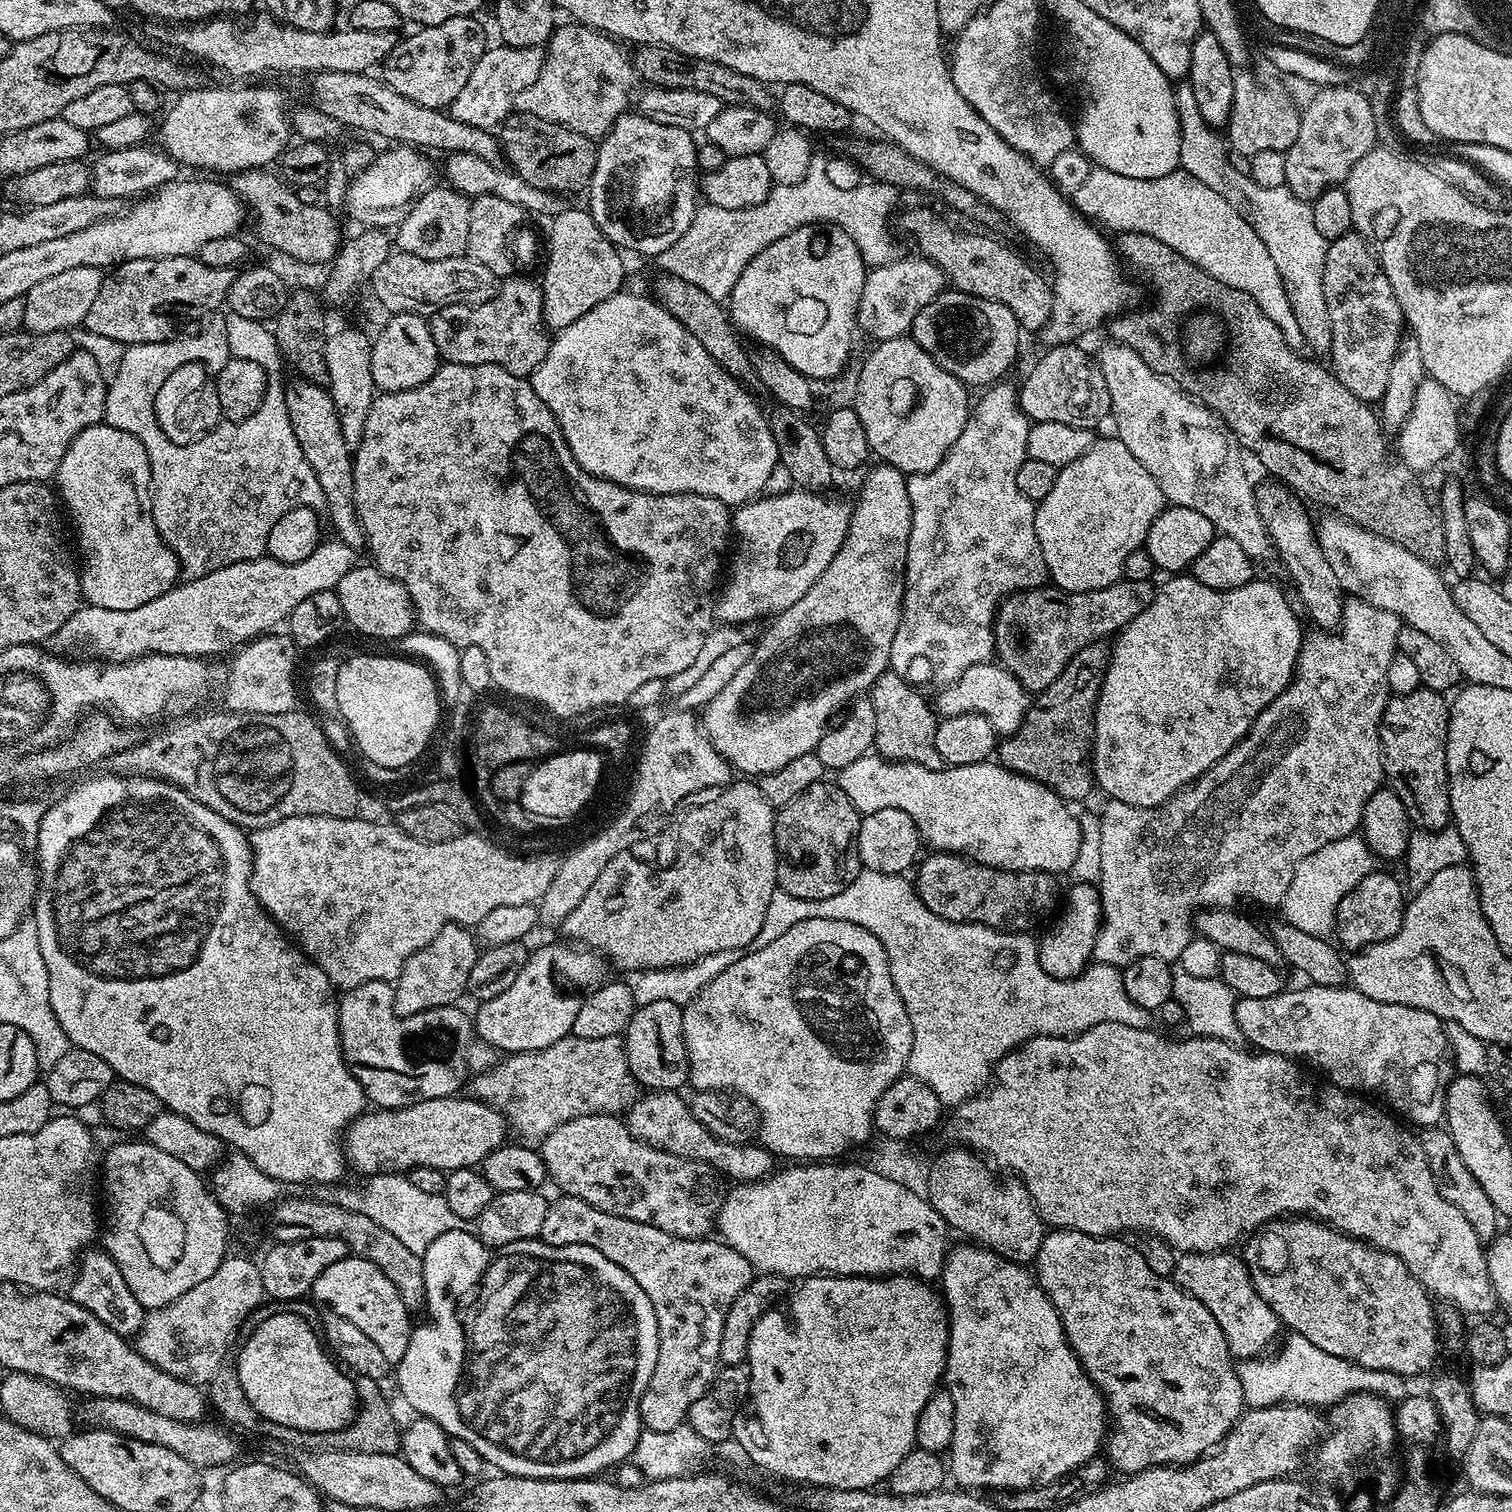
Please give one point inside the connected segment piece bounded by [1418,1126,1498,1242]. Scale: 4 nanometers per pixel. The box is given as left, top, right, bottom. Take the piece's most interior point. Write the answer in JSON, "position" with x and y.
{"position":[1455,1183]}

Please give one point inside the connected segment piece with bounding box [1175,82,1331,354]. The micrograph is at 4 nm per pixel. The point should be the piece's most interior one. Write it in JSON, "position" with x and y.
{"position":[1285,223]}

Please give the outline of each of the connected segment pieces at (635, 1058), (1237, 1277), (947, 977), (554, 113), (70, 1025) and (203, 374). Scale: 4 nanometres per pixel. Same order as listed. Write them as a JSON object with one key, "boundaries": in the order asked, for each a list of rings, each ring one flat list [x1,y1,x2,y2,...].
{"boundaries":[[[674,1002,641,1004,630,1018,628,1029,622,1033,624,1053,630,1074,641,1089,675,1092,688,1084,688,1055,682,1030,683,1021,683,1007]],[[1228,1250,1185,1252,1176,1261,1174,1279,1184,1291,1198,1298,1210,1314,1214,1314,1214,1322,1222,1326,1222,1334,1232,1357,1237,1361,1255,1360,1269,1351,1267,1348,1271,1346,1272,1339,1281,1335,1282,1325,1274,1310,1270,1310,1270,1306,1266,1306,1266,1302,1259,1297,1243,1259,1232,1254]],[[860,870,849,879,846,887,838,894,834,894,830,898,822,898,821,900,794,898,794,894,778,890,770,898,770,906,766,906,766,922,762,922,762,930,758,934,755,947,770,946,770,942,774,942,774,938,779,938,782,934,786,934,786,930,790,930,790,926,794,926,806,918,834,918,842,922,854,922,854,926,862,926,862,930,870,930,870,934,874,934,874,938,878,938,878,942,882,942,890,962,890,974,894,978,894,986,906,1006,906,1014,910,1014,912,1045,910,1046,910,1058,908,1059,908,1067,906,1069,907,1075,918,1078,918,1082,926,1082,926,1086,930,1086,930,1090,934,1090,934,1094,938,1094,938,1098,946,1106,965,1104,971,1096,977,1095,978,1089,989,1079,996,1063,1007,1052,1014,1051,1018,1045,1025,1044,1030,1038,1035,1036,1075,1036,1086,1031,1090,1026,1098,1026,1102,1022,1122,1022,1126,1026,1146,1028,1153,1023,1151,1020,1154,1020,1153,1013,1149,1009,1130,1002,1130,994,1126,994,1126,986,1124,985,1121,969,1109,964,1092,962,1088,964,1087,968,1079,976,1074,977,1072,980,1055,980,1050,974,1046,974,1042,970,1042,966,1039,965,1038,944,1035,939,1031,940,1033,938,1031,935,1017,934,1015,932,999,932,990,926,982,926,981,924,955,924,946,918,938,918,938,914,934,914,934,910,926,910,922,898,918,898,913,881,904,874,891,876,890,874,878,874,877,872]],[[561,23,553,31,538,78,518,94,514,108,516,112,534,114,534,118,554,122,583,136,602,138,616,119,629,111,628,95,638,84,636,70,629,53,624,53,613,37,585,24,567,23]],[[128,774,103,775,82,781,57,804,49,803,34,833,34,860,39,872,38,891,34,897,38,950,42,950,42,962,46,962,50,974,50,1006,69,1045,98,1054,98,1058,112,1068,113,1077,150,1090,161,1099,167,1111,194,1122,223,1141,229,1149,250,1158,258,1170,281,1180,286,1186,343,1181,346,1157,342,1137,348,1131,348,1125,364,1115,366,1097,340,1049,338,992,332,987,330,978,326,978,322,969,296,947,252,893,252,845,245,829,167,780,133,778]],[[187,364,178,366,166,382,162,382,162,390,158,390,158,398,154,402,154,410,158,418,158,426,175,444,193,444,202,439,221,423,220,403,216,393,216,381,209,369,203,364]]]}

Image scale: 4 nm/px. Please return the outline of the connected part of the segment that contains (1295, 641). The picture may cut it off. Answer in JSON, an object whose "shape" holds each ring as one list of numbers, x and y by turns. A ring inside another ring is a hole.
{"shape":[[1176,574,1164,585,1156,588,1156,596,1125,628,1121,628,1111,645,1108,673,1102,682,1101,692,1096,708,1096,733,1092,738,1092,775,1095,776,1095,787,1104,791,1105,797,1126,802,1139,808,1156,808,1179,792,1181,788,1210,770,1237,742,1250,730,1250,726,1258,718,1258,714,1267,706,1266,698,1270,696,1272,684,1289,684,1300,653,1300,620,1294,609,1288,605,1284,592,1276,584,1268,580,1254,578,1246,582,1246,586,1238,586,1238,590,1210,590,1210,586,1202,586,1190,574]]}

